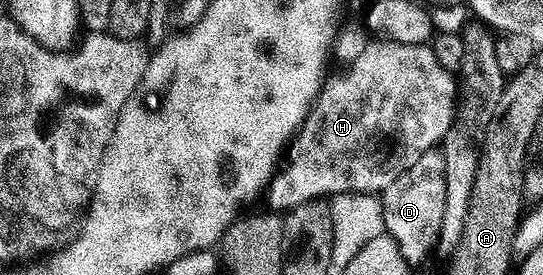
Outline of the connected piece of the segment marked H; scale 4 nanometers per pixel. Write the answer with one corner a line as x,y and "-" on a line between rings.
375,39
363,47
359,57
317,90
317,97
300,129
287,146
283,164
270,178
263,200
273,211
288,211
299,203
329,199
338,193
380,194
407,167
412,167
429,149
445,140
459,106
459,81
448,73
428,45
404,45

